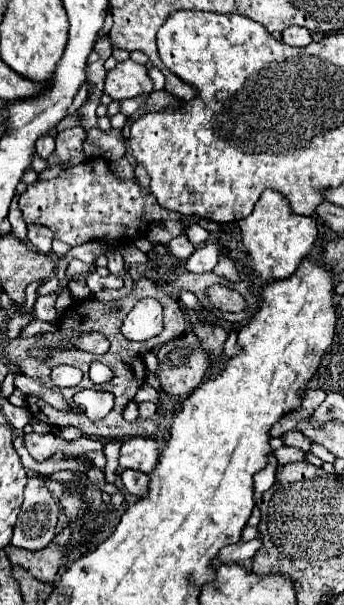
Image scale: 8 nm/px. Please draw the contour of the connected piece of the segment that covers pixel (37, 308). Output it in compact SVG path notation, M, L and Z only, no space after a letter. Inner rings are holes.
M60 292L38 296L38 300L34 304L34 316L44 320L44 322L54 322L58 318L58 312L54 310L54 304L56 304L58 296L60 296Z

